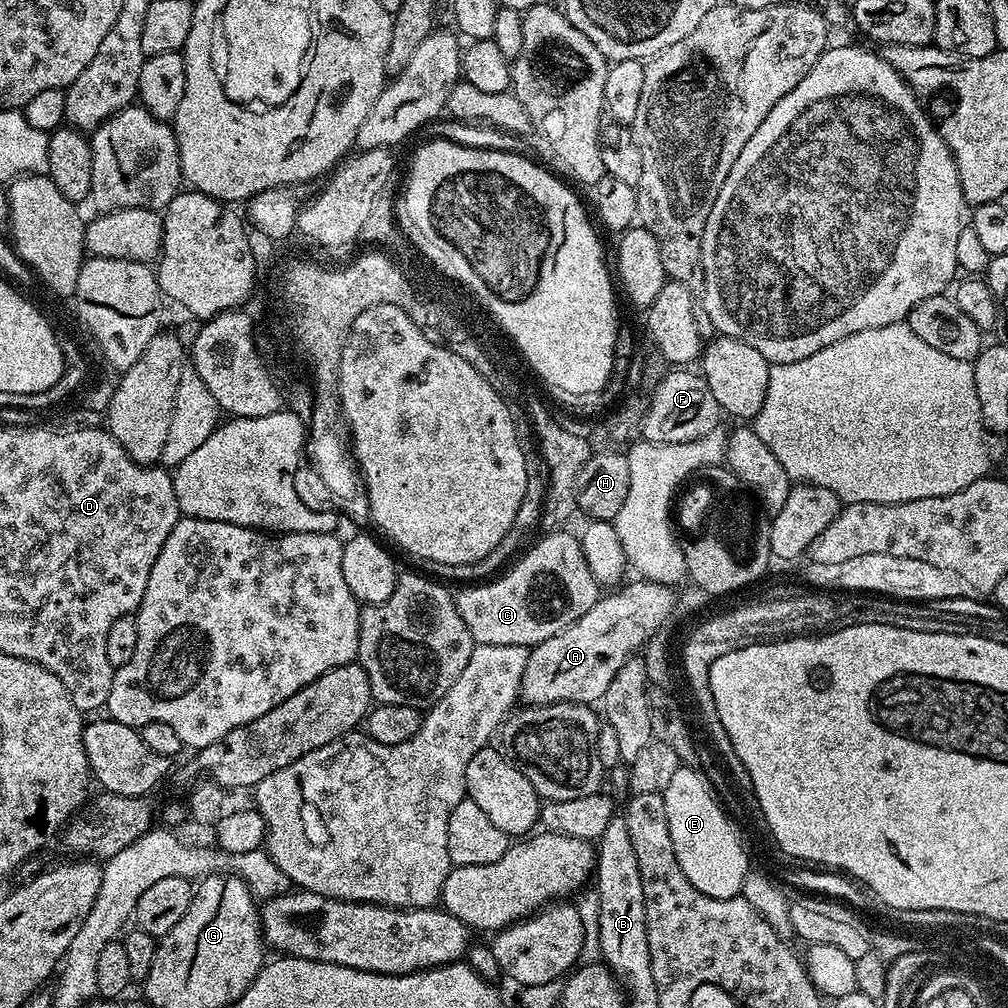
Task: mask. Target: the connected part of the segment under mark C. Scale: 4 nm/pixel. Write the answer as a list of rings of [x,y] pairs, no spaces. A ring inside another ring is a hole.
[[[568,530],[549,531],[544,534],[548,536],[542,537],[495,578],[461,587],[461,592],[455,593],[458,614],[462,614],[476,644],[513,644],[531,650],[576,624],[600,599],[602,585],[587,565],[581,537],[576,532],[564,531]]]

